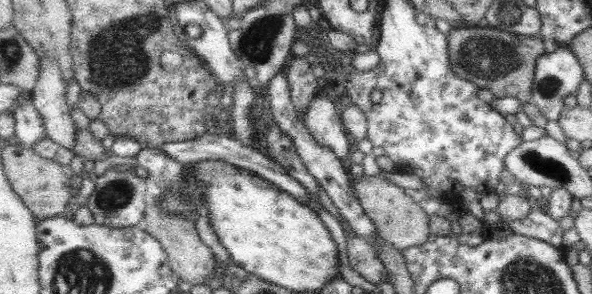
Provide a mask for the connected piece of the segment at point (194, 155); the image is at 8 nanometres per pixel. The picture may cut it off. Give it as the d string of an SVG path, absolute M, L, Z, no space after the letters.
M204 134L202 138L194 138L184 142L167 142L163 144L161 148L170 158L177 160L180 164L191 164L208 159L222 159L230 164L236 165L240 169L248 169L254 174L258 174L260 177L264 177L266 180L273 182L273 184L279 190L285 190L288 194L292 194L294 198L306 205L306 202L310 200L308 191L304 186L300 185L298 180L295 180L284 170L284 168L276 163L276 161L270 160L270 157L264 156L262 152L259 152L254 147L242 146L240 141L236 138L228 138L228 136L218 136L218 134Z

